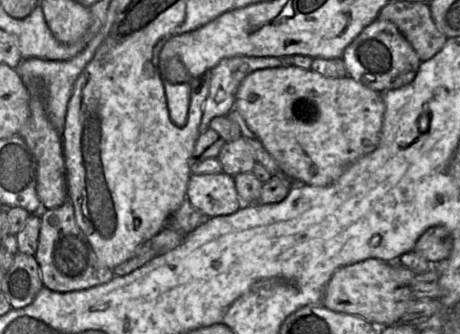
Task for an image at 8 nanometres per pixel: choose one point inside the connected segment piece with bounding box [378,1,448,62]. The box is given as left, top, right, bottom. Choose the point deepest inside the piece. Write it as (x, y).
(413, 19)

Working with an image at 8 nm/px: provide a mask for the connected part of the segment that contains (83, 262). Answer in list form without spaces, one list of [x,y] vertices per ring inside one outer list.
[[[70,200],[53,209],[44,209],[39,214],[41,226],[38,247],[34,254],[39,265],[43,286],[60,293],[88,289],[105,284],[114,277],[112,269],[101,265],[75,220],[74,206]]]

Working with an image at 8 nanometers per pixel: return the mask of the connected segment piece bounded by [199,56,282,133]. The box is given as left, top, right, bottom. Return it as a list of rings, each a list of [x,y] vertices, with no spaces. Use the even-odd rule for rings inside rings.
[[[235,56],[222,59],[210,71],[209,93],[203,104],[202,119],[199,125],[199,132],[209,129],[210,121],[216,116],[226,116],[235,108],[236,92],[243,79],[251,72],[281,66],[281,59],[278,57],[248,57]]]

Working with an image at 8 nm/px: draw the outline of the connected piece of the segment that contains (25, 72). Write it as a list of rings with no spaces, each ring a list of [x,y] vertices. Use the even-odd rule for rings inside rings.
[[[99,32],[81,52],[68,60],[57,61],[27,58],[23,59],[16,68],[25,87],[27,87],[27,84],[31,81],[42,80],[45,88],[45,106],[48,119],[61,135],[64,129],[67,106],[72,95],[74,83],[86,65],[91,61],[102,42],[103,34]]]

